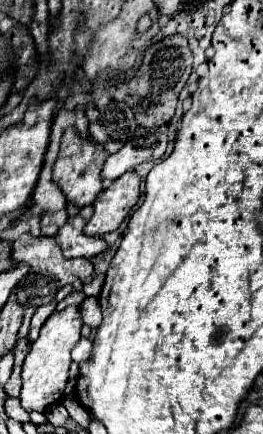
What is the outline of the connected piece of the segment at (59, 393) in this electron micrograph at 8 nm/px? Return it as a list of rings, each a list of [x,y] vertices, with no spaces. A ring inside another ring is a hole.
[[[67,307],[65,311],[55,311],[41,327],[39,339],[31,343],[29,353],[25,355],[23,369],[21,369],[21,407],[31,413],[31,411],[47,411],[51,405],[59,403],[63,398],[63,389],[69,377],[69,363],[71,363],[71,347],[79,341],[81,337],[81,315],[79,307]]]

